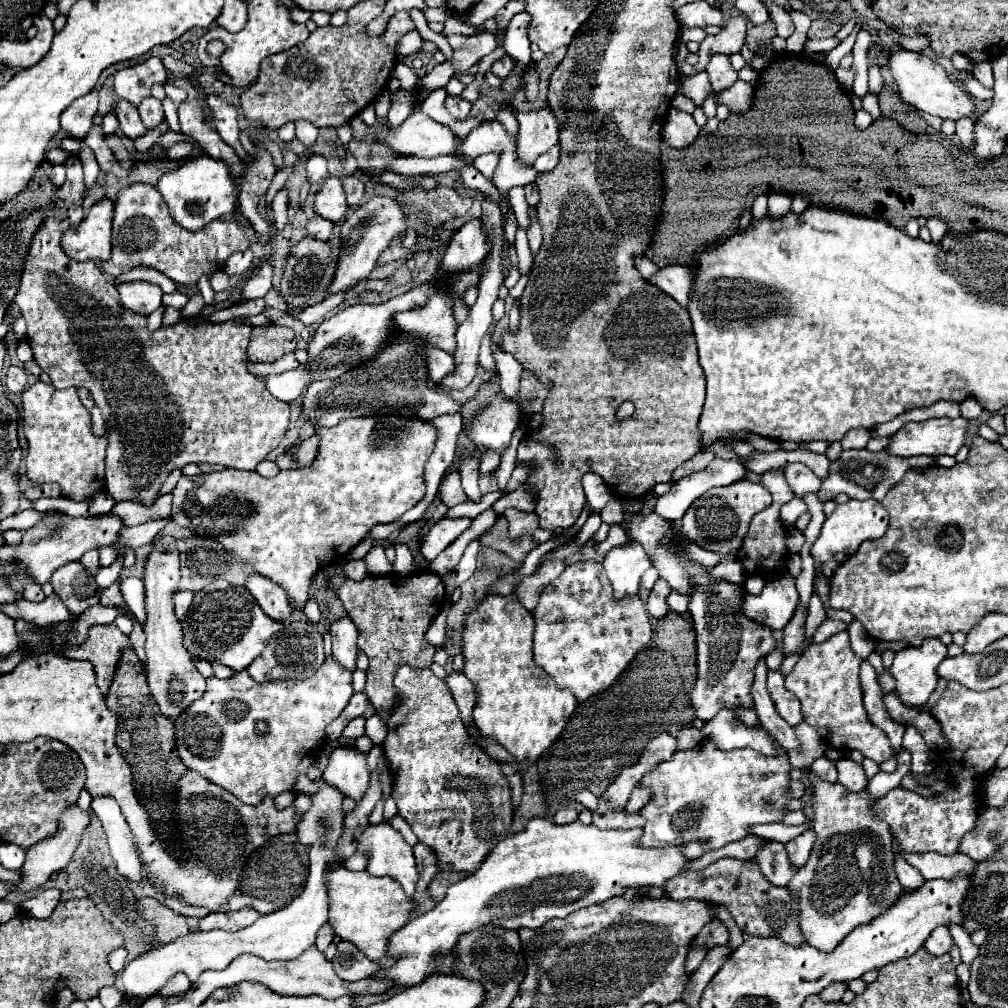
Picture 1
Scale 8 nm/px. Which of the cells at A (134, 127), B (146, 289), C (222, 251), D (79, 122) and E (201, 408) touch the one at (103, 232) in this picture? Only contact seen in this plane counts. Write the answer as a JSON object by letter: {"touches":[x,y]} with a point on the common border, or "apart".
{"A":"apart","B":"apart","C":{"touches":[110,234]},"D":"apart","E":{"touches":[66,253]}}

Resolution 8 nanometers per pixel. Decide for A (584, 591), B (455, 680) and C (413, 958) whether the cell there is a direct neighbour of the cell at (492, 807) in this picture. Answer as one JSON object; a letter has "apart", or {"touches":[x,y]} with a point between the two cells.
{"A":"apart","B":{"touches":[456,704]},"C":{"touches":[487,856]}}

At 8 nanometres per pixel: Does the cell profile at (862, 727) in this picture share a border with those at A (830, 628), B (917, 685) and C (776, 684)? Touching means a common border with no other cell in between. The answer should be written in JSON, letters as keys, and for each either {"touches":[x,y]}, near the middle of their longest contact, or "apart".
{"A":{"touches":[830,637]},"B":"apart","C":{"touches":[795,697]}}

